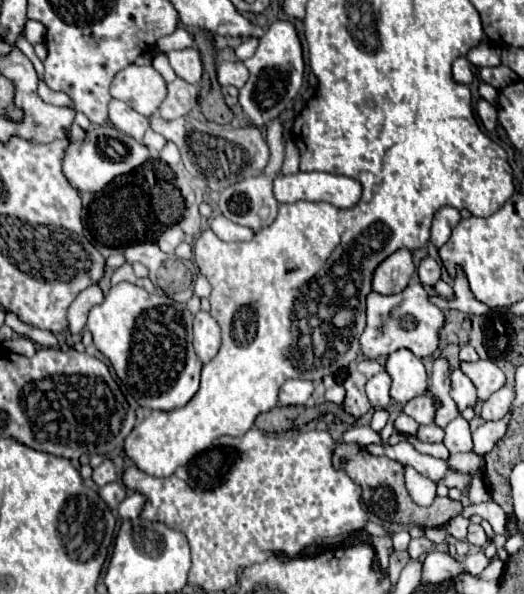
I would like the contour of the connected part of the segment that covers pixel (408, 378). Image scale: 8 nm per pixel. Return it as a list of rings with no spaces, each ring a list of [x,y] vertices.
[[[400,349],[392,355],[388,355],[386,361],[386,371],[392,377],[392,387],[390,387],[390,397],[404,405],[414,397],[428,395],[428,373],[422,361],[410,353],[408,349]]]

